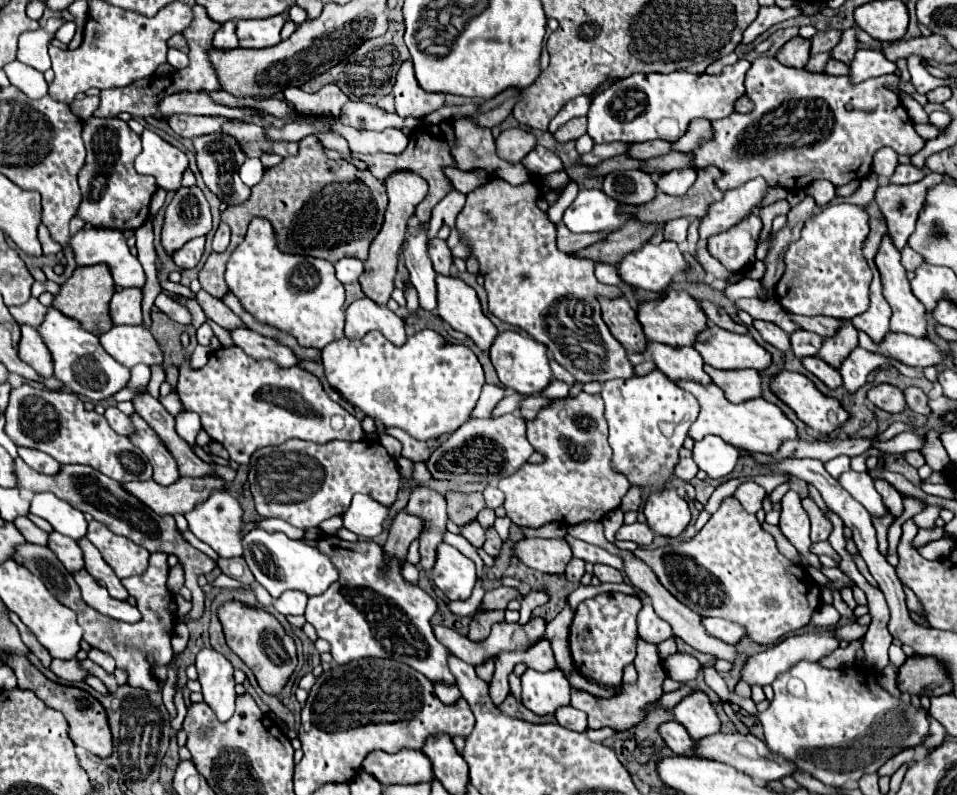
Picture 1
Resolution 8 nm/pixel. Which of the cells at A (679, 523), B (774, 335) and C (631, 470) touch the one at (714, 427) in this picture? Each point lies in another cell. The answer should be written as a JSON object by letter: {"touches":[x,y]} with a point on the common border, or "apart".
{"A":"apart","B":"apart","C":{"touches":[697,401]}}

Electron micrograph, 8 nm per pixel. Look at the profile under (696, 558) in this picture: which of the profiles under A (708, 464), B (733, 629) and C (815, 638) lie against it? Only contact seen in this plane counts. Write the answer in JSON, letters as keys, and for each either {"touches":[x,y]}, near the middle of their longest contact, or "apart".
{"A":"apart","B":{"touches":[729,621]},"C":{"touches":[797,631]}}

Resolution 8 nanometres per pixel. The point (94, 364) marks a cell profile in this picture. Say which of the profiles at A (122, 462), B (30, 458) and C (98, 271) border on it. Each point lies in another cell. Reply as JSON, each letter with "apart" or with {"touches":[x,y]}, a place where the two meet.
{"A":{"touches":[73,392]},"B":"apart","C":{"touches":[74,319]}}

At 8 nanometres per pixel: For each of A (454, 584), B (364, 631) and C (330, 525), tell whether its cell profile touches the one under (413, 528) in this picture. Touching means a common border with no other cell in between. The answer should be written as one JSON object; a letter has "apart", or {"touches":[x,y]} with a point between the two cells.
{"A":"apart","B":{"touches":[395,559]},"C":"apart"}

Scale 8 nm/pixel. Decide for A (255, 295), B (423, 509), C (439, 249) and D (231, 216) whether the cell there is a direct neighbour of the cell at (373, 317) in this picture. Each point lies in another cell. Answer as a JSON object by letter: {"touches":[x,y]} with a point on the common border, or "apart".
{"A":{"touches":[344,323]},"B":"apart","C":"apart","D":"apart"}

